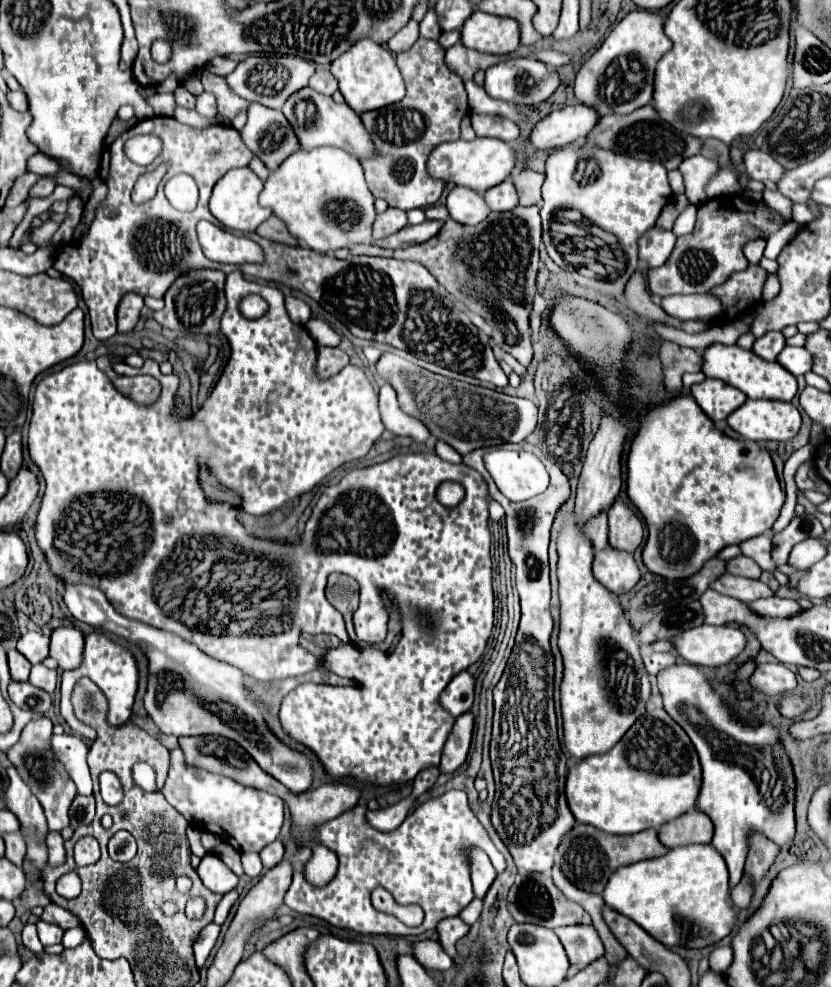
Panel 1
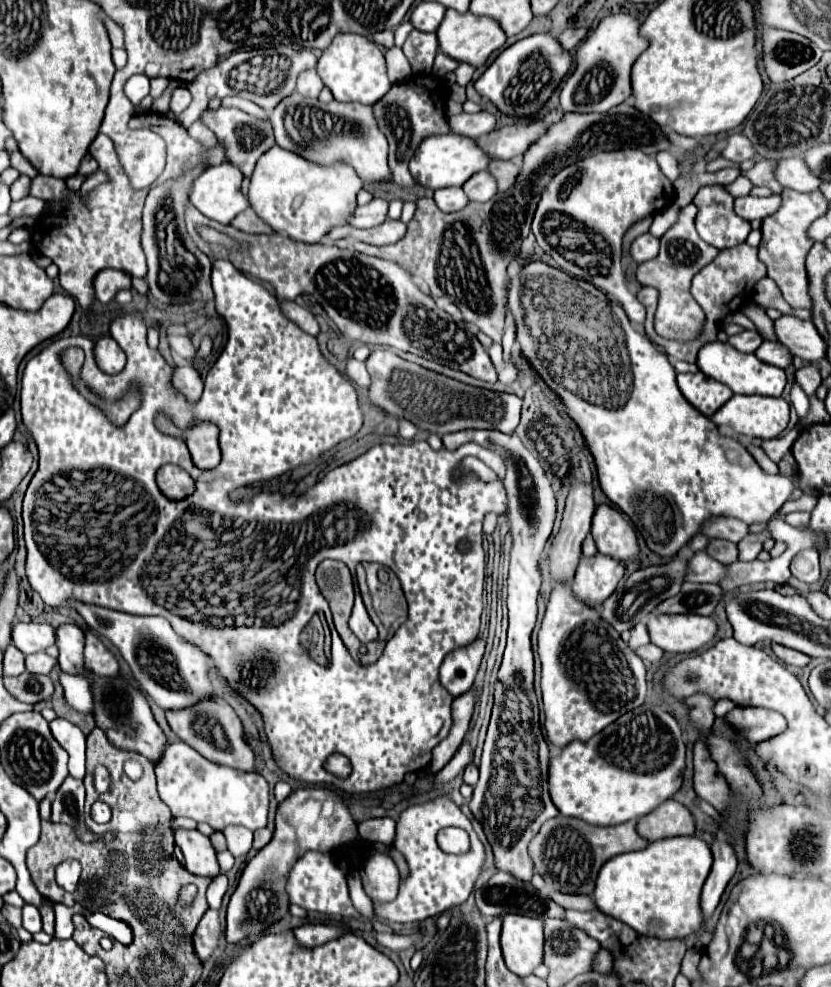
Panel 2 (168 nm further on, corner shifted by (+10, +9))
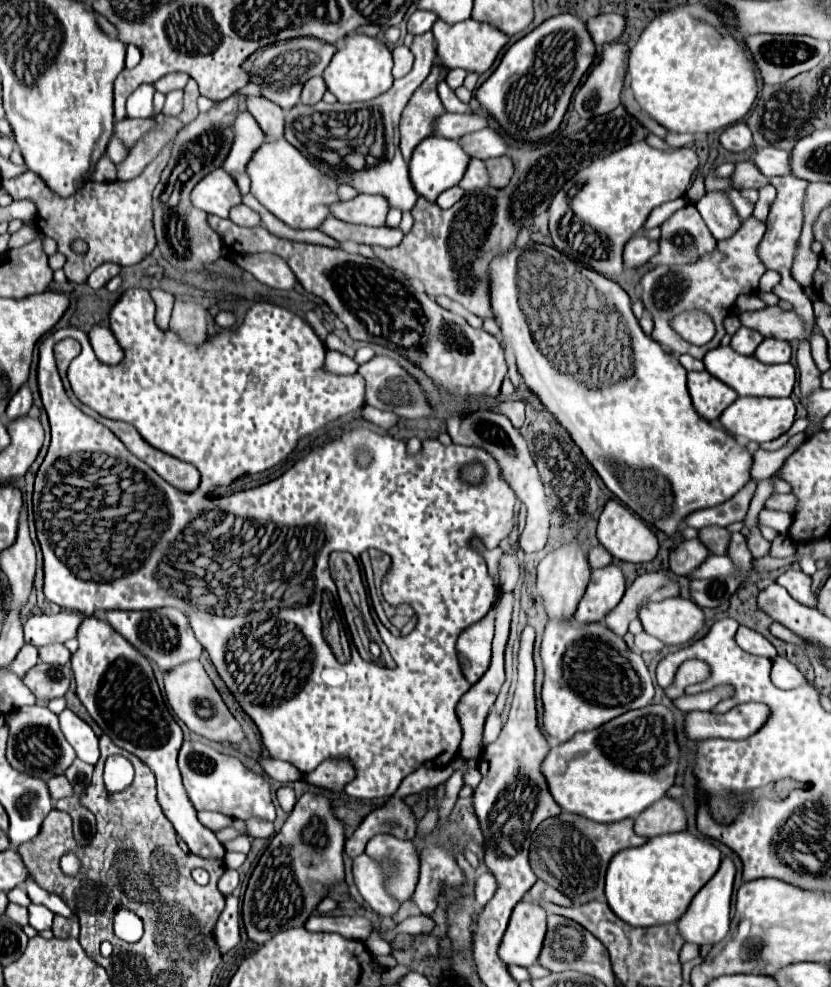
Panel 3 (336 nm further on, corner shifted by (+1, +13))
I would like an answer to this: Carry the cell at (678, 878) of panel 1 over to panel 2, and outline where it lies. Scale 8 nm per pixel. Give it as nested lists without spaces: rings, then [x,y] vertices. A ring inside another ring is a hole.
[[[696,836],[664,838],[644,850],[610,858],[596,880],[596,908],[630,928],[656,938],[686,938],[702,928],[700,890],[712,866],[708,844]]]

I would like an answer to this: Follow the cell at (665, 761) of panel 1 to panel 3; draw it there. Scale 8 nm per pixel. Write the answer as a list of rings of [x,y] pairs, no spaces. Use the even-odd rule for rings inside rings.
[[[653,704],[631,710],[597,730],[551,748],[543,762],[549,790],[563,812],[573,812],[595,822],[637,818],[673,786],[679,766],[675,718],[667,706]]]

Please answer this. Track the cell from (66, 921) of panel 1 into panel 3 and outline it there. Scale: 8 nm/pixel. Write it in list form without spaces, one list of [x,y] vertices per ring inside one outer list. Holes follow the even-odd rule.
[[[55,916],[55,920],[53,920],[53,934],[57,936],[57,938],[67,938],[67,936],[79,936],[79,922],[77,922],[77,918],[73,916],[73,918],[63,918],[63,916]]]

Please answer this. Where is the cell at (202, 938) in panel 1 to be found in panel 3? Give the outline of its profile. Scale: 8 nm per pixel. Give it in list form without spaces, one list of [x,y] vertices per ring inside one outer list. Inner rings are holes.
[[[227,898],[227,906],[215,924],[215,940],[221,954],[229,952],[239,944],[241,936],[239,936],[239,900],[237,898]]]

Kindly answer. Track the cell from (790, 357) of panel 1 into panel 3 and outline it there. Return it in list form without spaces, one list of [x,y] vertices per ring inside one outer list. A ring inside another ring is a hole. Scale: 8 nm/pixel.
[[[765,338],[759,348],[753,354],[765,364],[775,364],[775,362],[789,362],[791,360],[791,346],[785,340],[777,338]]]

